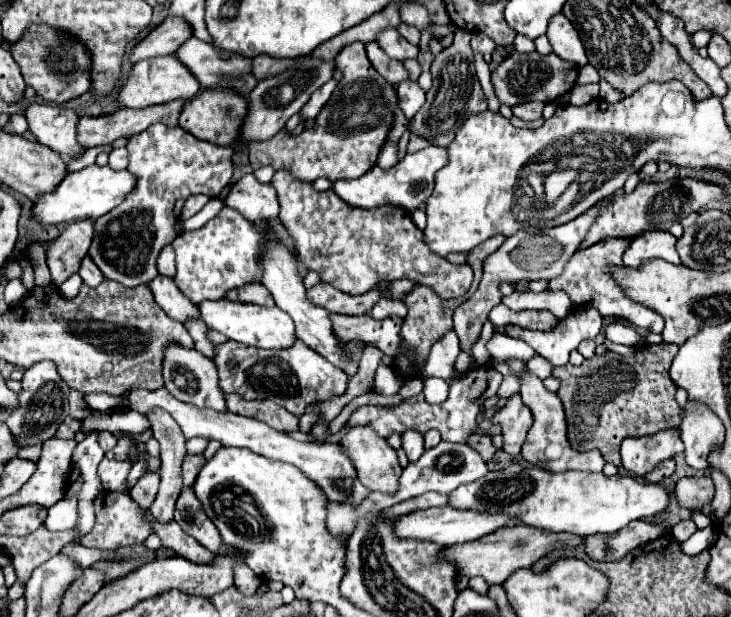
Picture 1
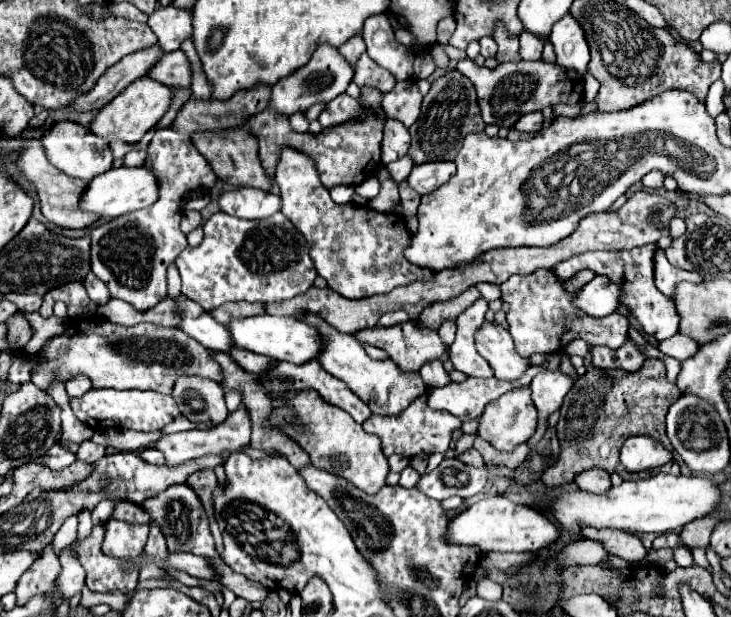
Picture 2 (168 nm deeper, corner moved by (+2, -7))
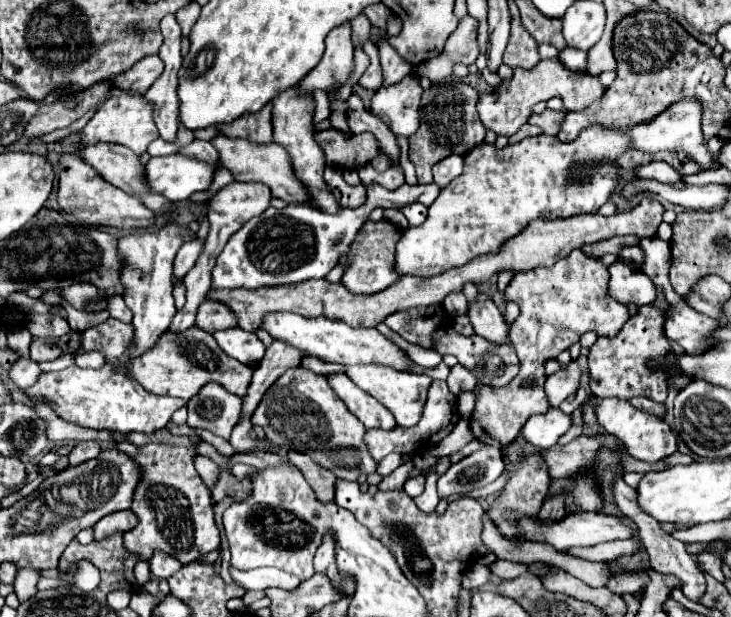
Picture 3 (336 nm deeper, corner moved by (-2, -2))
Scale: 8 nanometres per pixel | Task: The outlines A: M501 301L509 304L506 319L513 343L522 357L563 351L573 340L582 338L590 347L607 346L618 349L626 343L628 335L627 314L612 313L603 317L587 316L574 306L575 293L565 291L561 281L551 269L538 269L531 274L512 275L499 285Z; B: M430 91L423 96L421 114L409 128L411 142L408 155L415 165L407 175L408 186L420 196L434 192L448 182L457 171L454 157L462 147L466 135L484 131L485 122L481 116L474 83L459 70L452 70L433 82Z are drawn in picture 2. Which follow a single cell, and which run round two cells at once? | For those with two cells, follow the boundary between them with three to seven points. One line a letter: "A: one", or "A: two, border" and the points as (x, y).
A: one
B: two, border (453, 161), (439, 159), (415, 164)

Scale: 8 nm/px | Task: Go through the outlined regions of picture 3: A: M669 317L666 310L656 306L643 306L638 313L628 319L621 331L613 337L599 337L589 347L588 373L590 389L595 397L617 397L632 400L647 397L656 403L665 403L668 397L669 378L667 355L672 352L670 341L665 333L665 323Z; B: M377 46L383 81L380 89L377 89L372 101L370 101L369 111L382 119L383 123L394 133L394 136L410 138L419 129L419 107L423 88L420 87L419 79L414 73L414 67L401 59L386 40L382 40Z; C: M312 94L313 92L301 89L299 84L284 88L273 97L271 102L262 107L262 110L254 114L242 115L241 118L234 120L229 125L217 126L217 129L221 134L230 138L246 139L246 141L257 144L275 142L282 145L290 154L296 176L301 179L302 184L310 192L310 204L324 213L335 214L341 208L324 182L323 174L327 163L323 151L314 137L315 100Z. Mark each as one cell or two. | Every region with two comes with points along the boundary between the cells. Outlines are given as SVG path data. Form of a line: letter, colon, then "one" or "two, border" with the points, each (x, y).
A: one
B: two, border (413, 73), (407, 74), (393, 84), (381, 86)
C: two, border (271, 102), (272, 139), (274, 141)

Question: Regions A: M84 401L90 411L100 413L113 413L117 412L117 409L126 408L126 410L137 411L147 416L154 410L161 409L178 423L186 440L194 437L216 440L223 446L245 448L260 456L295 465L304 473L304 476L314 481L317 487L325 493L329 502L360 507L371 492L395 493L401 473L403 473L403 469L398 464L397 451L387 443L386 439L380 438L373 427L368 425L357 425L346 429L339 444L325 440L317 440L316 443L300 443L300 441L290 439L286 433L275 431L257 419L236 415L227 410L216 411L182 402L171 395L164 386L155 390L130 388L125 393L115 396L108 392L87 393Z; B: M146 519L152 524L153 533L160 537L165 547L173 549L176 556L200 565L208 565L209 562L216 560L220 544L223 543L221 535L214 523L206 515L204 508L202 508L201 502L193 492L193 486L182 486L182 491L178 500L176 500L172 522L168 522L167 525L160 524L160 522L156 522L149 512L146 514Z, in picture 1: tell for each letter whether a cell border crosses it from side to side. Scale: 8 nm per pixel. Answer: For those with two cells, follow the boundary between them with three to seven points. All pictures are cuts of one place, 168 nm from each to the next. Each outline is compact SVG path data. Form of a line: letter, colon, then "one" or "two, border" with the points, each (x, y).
A: two, border (339, 444), (339, 447), (350, 459), (356, 477), (371, 491)
B: two, border (173, 519), (184, 532), (215, 554)

